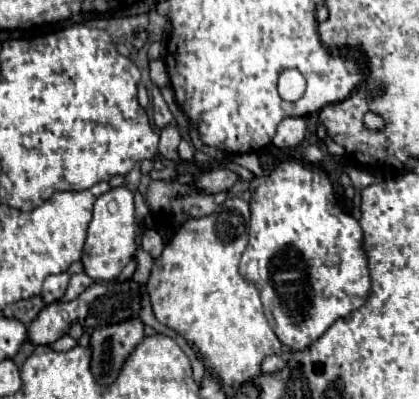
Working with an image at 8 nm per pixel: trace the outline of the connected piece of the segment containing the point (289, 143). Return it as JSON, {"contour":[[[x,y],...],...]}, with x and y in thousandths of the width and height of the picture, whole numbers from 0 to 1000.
{"contour":[[[680,293],[661,318],[661,338],[652,343],[652,363],[666,373],[699,373],[723,358],[728,308],[714,293]]]}

